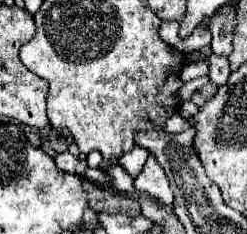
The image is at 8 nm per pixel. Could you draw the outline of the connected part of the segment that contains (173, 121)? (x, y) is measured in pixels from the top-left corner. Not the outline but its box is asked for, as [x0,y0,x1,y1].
[163,115,187,133]

